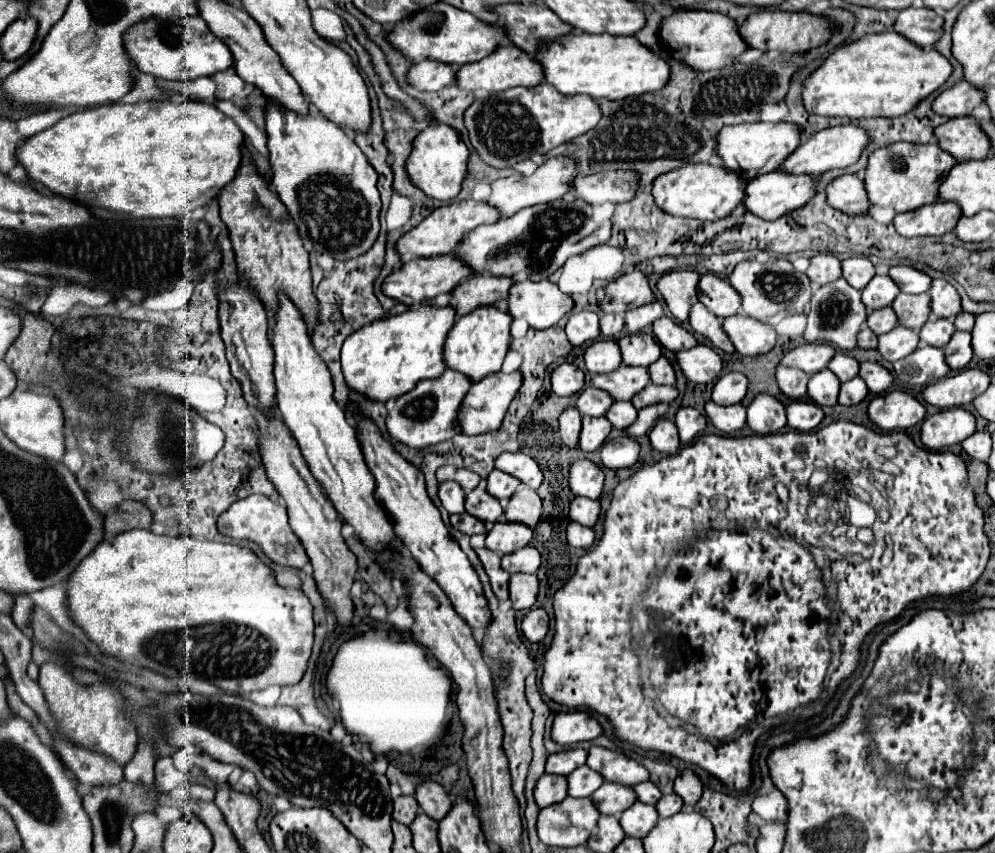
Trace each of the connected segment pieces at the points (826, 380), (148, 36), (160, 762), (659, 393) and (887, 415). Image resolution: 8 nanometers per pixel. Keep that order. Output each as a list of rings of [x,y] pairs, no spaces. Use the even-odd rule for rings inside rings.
[[[828,368],[812,374],[808,380],[808,398],[818,406],[834,406],[838,400],[838,390],[840,382]]]
[[[200,16],[178,18],[170,22],[158,18],[138,22],[126,30],[124,48],[140,72],[164,80],[196,80],[232,66],[232,54],[228,46],[208,30]]]
[[[164,756],[164,758],[158,758],[158,760],[156,760],[156,790],[158,790],[158,792],[170,794],[170,792],[176,790],[184,780],[186,780],[186,776],[176,770],[174,760],[172,760],[170,756]]]
[[[648,384],[644,390],[640,390],[634,398],[632,404],[636,410],[642,410],[644,406],[658,404],[658,402],[672,402],[678,396],[678,390],[674,386],[656,386]]]
[[[886,392],[876,396],[868,406],[868,418],[884,432],[912,428],[924,420],[924,406],[908,392]]]

